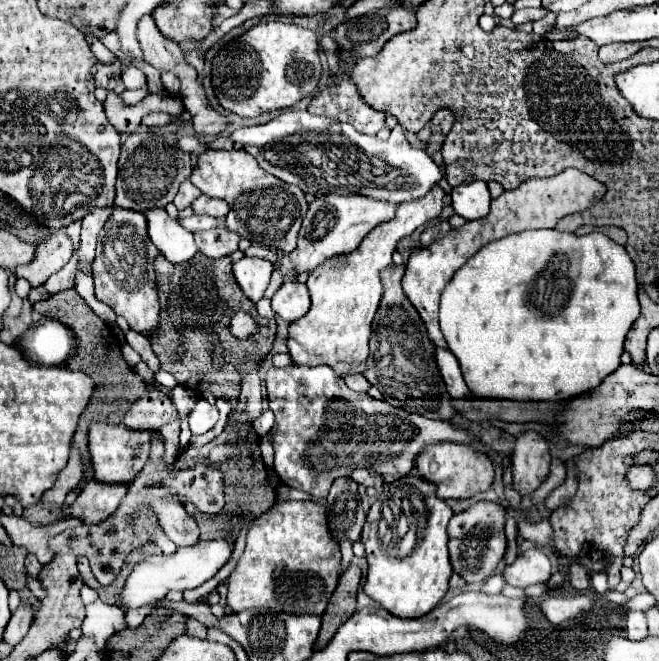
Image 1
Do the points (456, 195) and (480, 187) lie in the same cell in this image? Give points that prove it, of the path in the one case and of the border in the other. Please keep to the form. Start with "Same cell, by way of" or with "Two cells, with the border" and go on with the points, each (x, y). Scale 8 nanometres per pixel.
Same cell, by way of (459, 199)

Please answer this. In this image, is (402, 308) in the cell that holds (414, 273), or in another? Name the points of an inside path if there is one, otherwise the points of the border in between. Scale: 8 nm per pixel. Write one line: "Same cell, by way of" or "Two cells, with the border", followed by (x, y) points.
Two cells, with the border (405, 265), (405, 273), (401, 283), (403, 292), (405, 292), (405, 296), (409, 298), (411, 304), (415, 306), (420, 317), (423, 319), (429, 338)

